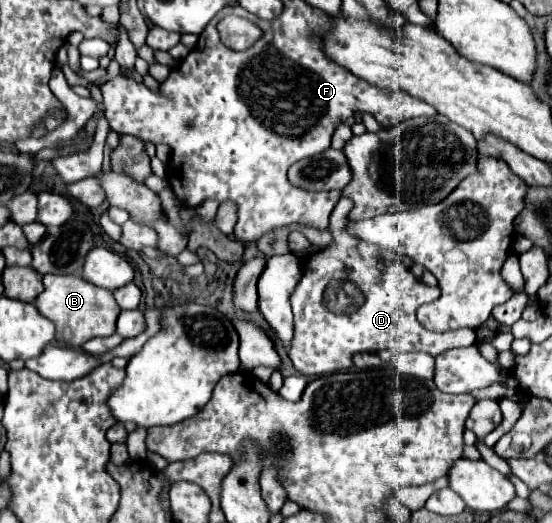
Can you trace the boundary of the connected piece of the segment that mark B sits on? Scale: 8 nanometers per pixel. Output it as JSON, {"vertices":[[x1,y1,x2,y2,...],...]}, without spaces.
{"vertices":[[44,275,44,291,36,297,36,307,56,325,56,339,76,349,94,337,112,335,120,315,120,307,114,301,112,291,92,285,80,275]]}

